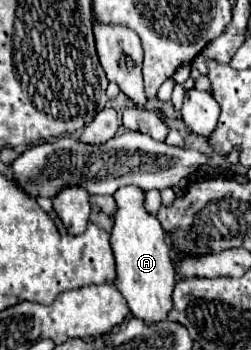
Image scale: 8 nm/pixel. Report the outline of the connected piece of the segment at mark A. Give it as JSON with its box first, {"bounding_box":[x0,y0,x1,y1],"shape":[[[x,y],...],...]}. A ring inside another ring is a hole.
{"bounding_box":[110,187,176,323],"shape":[[[120,187],[114,193],[116,213],[114,225],[110,231],[110,243],[116,257],[116,287],[128,301],[128,307],[134,317],[144,319],[146,323],[156,323],[166,319],[172,309],[172,289],[176,283],[176,271],[172,261],[170,245],[166,243],[164,229],[158,217],[150,215],[144,207],[144,191],[130,187]]]}

